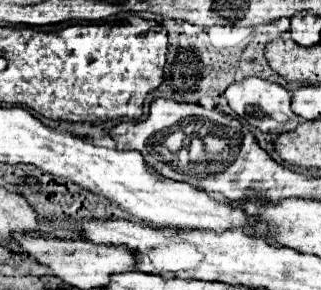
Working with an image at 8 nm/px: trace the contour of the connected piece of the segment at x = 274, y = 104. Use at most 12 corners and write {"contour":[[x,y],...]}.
{"contour":[[244,79],[224,91],[230,109],[272,137],[300,123],[278,83]]}

